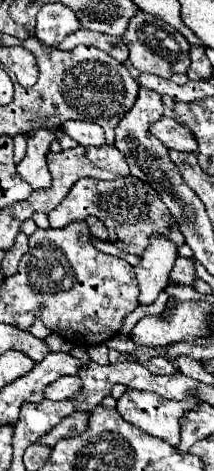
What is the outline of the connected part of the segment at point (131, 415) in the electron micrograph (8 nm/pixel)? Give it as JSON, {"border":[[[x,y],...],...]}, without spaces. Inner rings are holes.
{"border":[[[129,389],[117,401],[117,411],[143,433],[175,447],[179,443],[179,421],[193,405],[197,405],[195,397],[191,401],[167,401],[151,391]]]}

